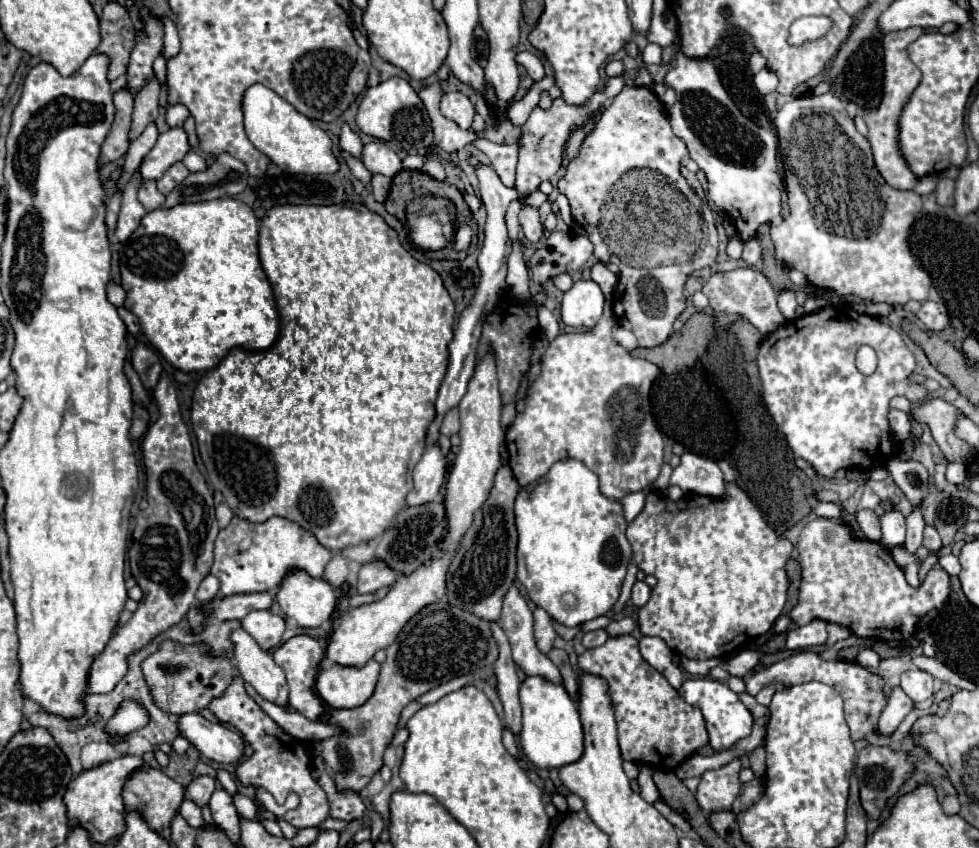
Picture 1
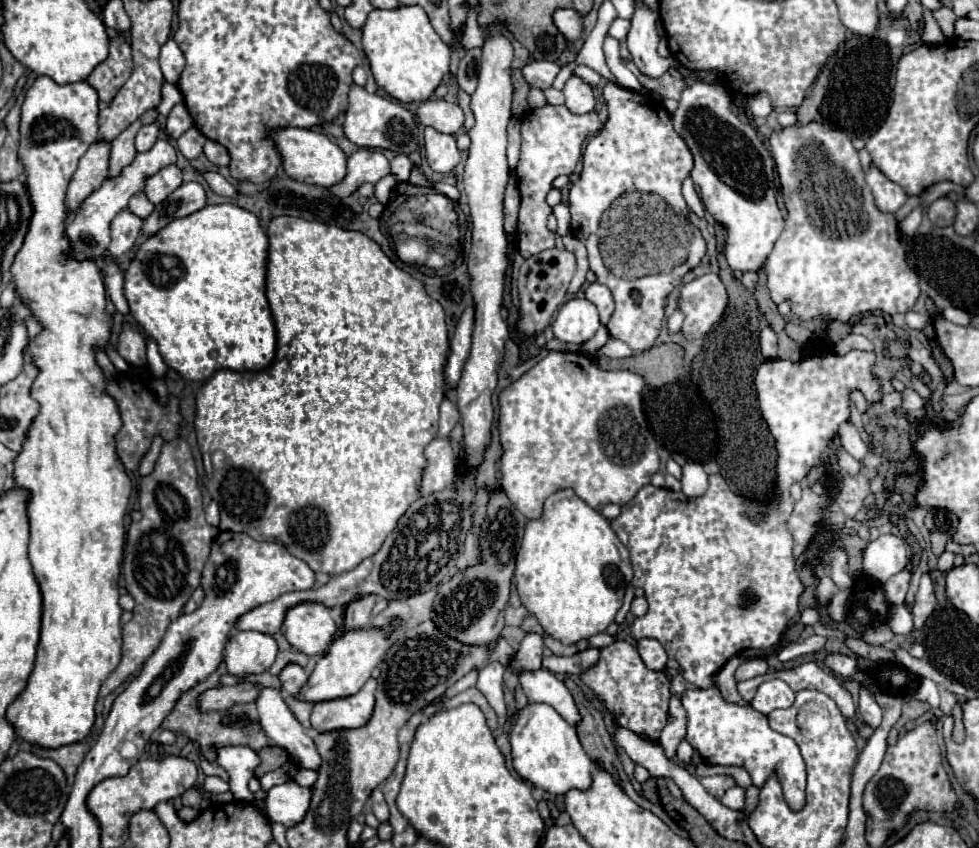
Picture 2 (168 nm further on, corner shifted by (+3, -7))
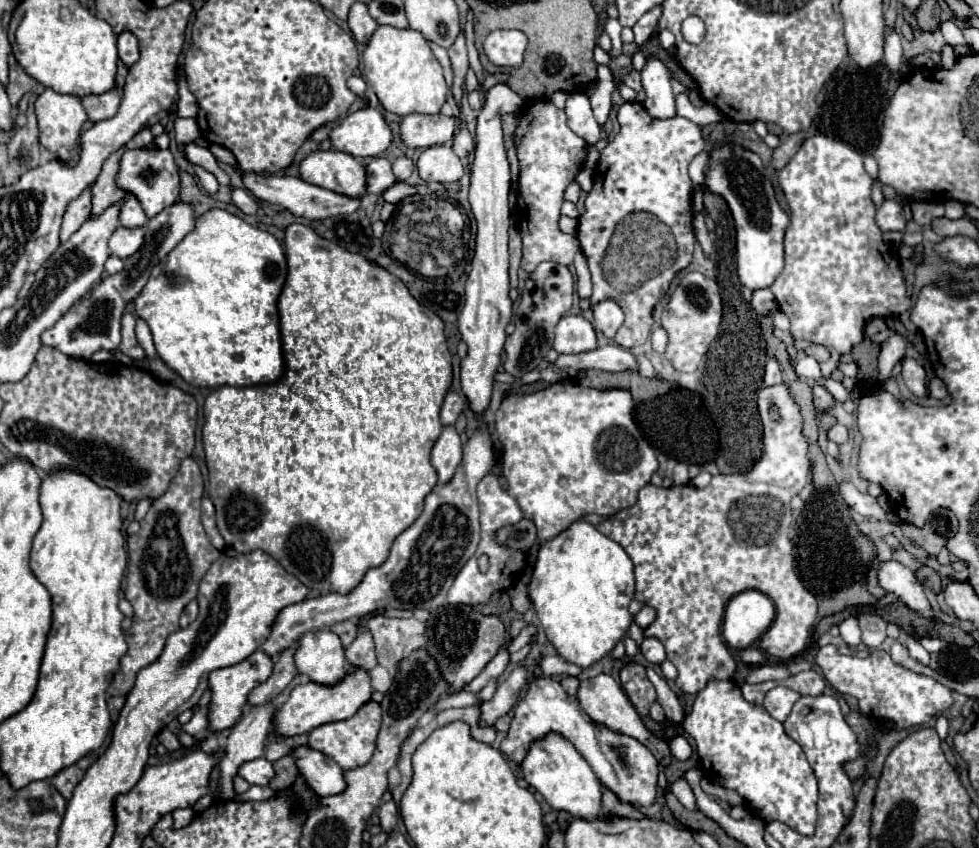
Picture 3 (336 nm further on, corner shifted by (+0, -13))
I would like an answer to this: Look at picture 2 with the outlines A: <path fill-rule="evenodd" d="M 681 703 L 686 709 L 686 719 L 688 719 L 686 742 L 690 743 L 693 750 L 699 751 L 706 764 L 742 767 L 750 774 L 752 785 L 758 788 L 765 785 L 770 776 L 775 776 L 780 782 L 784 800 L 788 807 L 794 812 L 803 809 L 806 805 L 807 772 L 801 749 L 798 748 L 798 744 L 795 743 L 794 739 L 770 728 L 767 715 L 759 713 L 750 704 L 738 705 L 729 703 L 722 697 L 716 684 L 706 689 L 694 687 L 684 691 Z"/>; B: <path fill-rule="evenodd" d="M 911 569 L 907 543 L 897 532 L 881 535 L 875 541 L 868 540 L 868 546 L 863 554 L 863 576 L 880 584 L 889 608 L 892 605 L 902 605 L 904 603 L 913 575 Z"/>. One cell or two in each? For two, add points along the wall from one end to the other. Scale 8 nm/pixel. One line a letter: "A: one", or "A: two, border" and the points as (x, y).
A: one
B: two, border (909, 564), (901, 571), (890, 576), (881, 586)

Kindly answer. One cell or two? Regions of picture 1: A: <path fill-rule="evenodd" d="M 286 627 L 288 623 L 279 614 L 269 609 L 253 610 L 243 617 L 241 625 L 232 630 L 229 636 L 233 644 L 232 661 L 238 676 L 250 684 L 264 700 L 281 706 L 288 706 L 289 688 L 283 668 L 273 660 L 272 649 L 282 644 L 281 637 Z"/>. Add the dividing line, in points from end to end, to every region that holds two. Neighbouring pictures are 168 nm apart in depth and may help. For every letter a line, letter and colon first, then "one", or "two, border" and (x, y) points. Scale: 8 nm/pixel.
A: two, border (240, 626), (262, 647), (271, 651)

